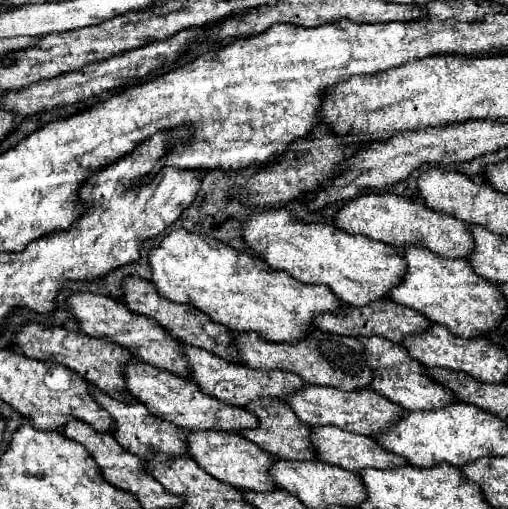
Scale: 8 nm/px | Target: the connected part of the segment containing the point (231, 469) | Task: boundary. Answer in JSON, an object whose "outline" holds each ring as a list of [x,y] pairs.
{"outline":[[[186,431],[188,433],[188,453],[190,457],[212,477],[224,481],[240,491],[272,491],[278,489],[274,479],[270,477],[270,467],[274,465],[274,457],[268,451],[260,449],[256,443],[244,439],[236,433],[224,431]]]}

